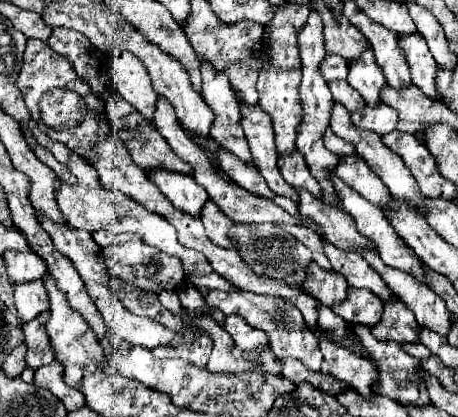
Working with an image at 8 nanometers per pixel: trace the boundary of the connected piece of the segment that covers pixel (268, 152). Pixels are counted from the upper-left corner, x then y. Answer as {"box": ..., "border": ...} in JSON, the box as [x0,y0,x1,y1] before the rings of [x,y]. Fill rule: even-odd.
{"box":[239,102,299,204],"border":[[[239,102],[239,108],[243,114],[243,130],[249,140],[249,148],[257,170],[263,174],[265,182],[275,194],[287,196],[295,204],[299,204],[297,190],[287,186],[287,182],[279,174],[279,166],[277,166],[279,154],[275,150],[271,120],[267,118],[267,114],[263,114],[263,110],[259,110],[259,106],[243,106],[243,102]]]}

